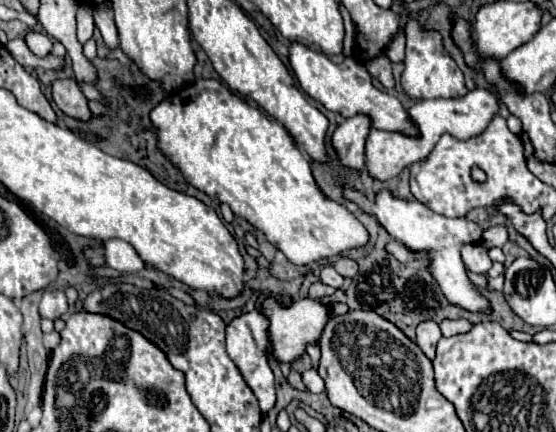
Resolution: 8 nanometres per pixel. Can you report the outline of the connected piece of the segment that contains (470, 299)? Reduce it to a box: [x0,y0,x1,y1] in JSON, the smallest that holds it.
[342,184,490,314]

